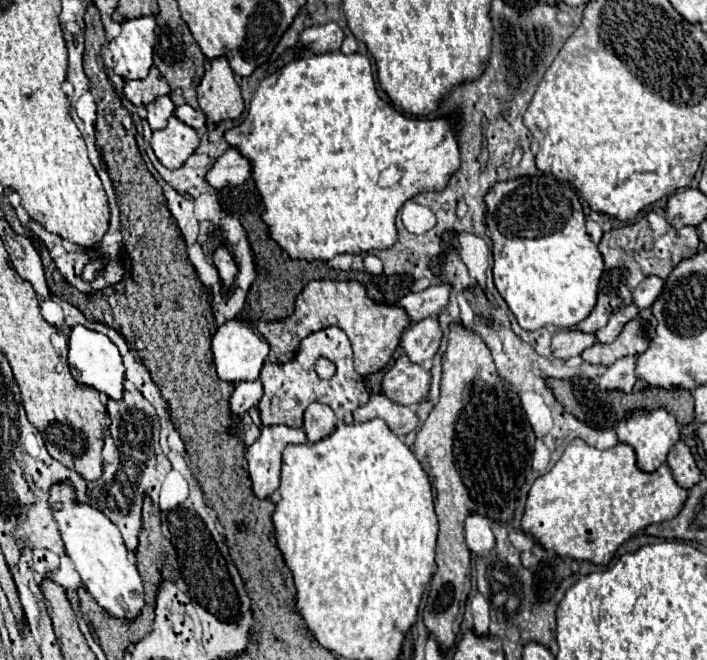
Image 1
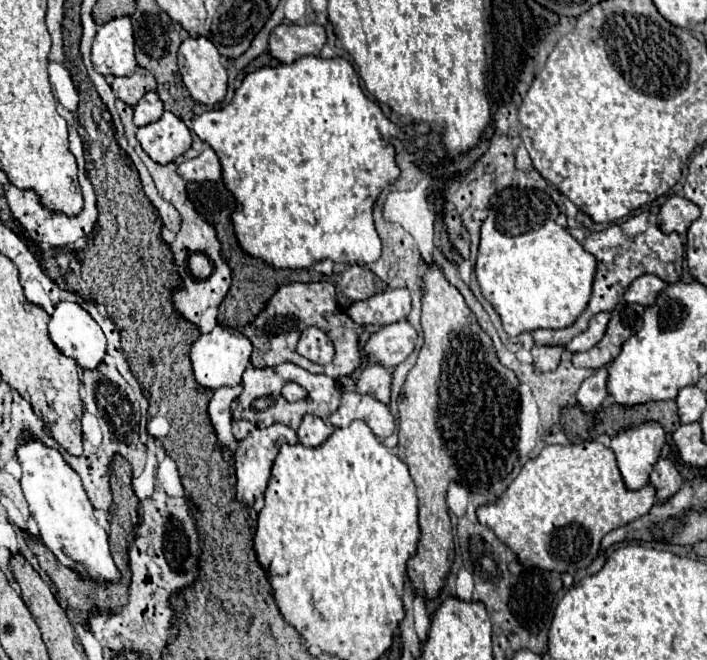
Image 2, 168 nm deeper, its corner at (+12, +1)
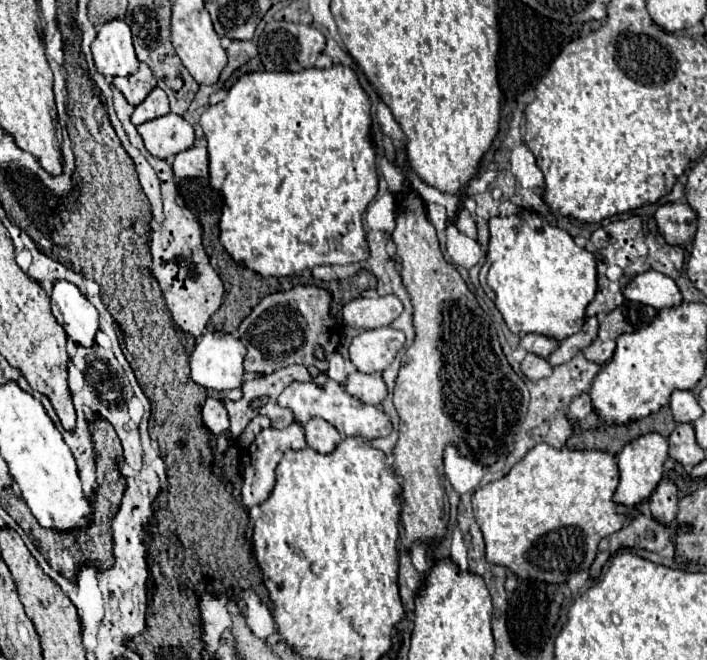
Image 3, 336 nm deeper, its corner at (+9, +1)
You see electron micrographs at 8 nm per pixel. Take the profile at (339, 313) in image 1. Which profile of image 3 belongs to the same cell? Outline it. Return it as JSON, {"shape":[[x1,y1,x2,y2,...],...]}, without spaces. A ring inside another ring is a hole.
{"shape":[[297,285,289,291,279,291,267,295,259,301,257,307,241,321,239,325,239,341,245,345,247,355,243,361,243,369,247,373,275,373,287,365,299,364,309,367,315,365,319,369,327,369,327,361,333,351,339,347,341,325,329,315,331,295,319,287],[315,349,325,349,325,361,315,357]]}

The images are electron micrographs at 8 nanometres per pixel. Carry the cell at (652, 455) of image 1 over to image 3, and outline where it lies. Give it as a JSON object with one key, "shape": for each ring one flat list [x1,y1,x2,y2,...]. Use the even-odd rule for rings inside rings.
{"shape":[[647,433,641,435,639,439,627,443,623,447,623,451,617,455,617,465,619,465,619,473,621,473,621,481,613,493,613,501,621,503,627,509,627,517,633,519,639,515,641,509,633,509,641,503,647,503,651,493,655,491,655,487,659,485,659,481,663,479,663,463,667,459,667,439,659,433]]}

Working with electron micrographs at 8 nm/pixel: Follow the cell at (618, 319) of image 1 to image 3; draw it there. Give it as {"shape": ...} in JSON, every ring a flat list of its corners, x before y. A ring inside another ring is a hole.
{"shape":[[589,317,579,333,575,333,571,337,567,337,565,341,561,341,559,347,555,349,555,353,551,353,551,355,545,357,547,363,551,363,551,367,557,367,557,365,563,365,563,363,571,361,571,357,577,351,581,351,581,349,585,349,585,347,589,347,593,343,593,339,597,337,597,329,599,329,597,319]]}

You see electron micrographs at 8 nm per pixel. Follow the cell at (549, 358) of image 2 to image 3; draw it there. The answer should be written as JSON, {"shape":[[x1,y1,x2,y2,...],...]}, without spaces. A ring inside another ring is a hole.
{"shape":[[527,353,525,359,521,361,521,371,527,379,531,381,539,381,539,379,545,379,553,373,553,367,539,355,535,353]]}

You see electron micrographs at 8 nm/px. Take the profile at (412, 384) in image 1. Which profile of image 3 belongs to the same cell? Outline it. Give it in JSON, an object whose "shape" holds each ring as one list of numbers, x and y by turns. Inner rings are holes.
{"shape":[[353,369,349,371,347,381,343,383,343,389,351,397,355,397,355,399,359,399,367,405,381,405,385,395,387,395,387,389,385,389,385,383,383,383,381,375,359,373,359,371,353,371]]}

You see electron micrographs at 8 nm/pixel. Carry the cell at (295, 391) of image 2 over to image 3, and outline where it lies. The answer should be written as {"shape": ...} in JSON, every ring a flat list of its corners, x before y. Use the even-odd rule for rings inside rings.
{"shape":[[327,379,327,383,323,387,317,385,317,383,313,383,313,381,307,381,307,383,293,381,279,395,277,403,281,407,285,407,285,409,291,409,293,415,295,415,295,423,299,423,299,425,305,425,313,417,321,417,327,423,331,423,345,437,357,437,357,435,361,435,365,439,377,439,377,437,387,437,391,433,391,421,383,413,381,407,365,405,365,403,357,401,355,397,351,397,349,393,345,393,343,387,339,383,335,383,333,379]]}

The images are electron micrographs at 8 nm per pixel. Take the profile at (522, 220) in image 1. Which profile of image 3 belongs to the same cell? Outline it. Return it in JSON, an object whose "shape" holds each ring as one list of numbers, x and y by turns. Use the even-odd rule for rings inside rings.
{"shape":[[535,213,495,217,489,221,491,239,479,281,515,335,535,333,563,341,585,323,585,309,597,291,593,253,575,245,573,237]]}

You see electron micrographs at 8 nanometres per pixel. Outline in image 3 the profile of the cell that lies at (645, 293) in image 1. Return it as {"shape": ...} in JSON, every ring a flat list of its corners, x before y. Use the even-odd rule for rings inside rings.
{"shape":[[649,269,647,273,635,275,625,289,625,297,635,303,651,305,659,311,683,303,677,283,671,277,653,269]]}

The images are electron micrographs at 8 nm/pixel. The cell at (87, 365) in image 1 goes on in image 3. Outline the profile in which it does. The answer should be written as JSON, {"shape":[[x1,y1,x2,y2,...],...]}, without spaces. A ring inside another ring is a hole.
{"shape":[[63,279,55,281,51,291,51,311,75,343,83,347,91,347,95,343,99,315,77,285]]}

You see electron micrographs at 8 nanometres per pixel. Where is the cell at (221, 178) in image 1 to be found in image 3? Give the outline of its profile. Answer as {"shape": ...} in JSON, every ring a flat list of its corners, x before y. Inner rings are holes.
{"shape":[[191,147,179,151,171,165,175,177,209,177,209,157,205,147]]}

